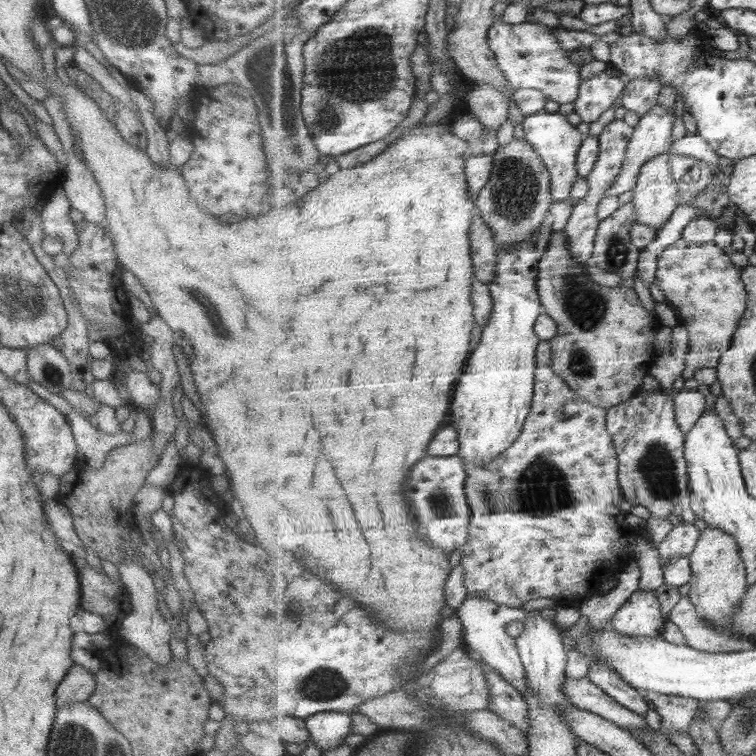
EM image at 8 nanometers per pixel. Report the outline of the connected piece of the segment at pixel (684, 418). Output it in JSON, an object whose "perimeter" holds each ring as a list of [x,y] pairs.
{"perimeter":[[[685,389],[674,393],[674,399],[677,422],[679,422],[681,430],[687,435],[705,412],[705,406],[707,406],[705,396],[697,389]]]}

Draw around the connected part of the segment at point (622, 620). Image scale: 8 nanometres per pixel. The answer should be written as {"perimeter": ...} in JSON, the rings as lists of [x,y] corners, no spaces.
{"perimeter":[[[639,590],[617,610],[610,626],[623,636],[655,639],[663,634],[666,622],[657,592]]]}

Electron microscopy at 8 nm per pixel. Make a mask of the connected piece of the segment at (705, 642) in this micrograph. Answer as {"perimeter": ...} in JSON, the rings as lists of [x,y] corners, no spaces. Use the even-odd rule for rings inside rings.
{"perimeter":[[[683,596],[671,610],[673,622],[688,641],[690,648],[707,653],[733,653],[744,650],[743,640],[729,640],[710,622],[701,617],[701,612],[691,602],[691,596]]]}

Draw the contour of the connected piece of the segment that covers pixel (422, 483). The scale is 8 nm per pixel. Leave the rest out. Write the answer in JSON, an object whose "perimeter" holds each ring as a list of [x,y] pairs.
{"perimeter":[[[461,455],[455,456],[425,456],[415,464],[411,478],[407,478],[407,501],[411,512],[417,516],[421,538],[429,540],[429,545],[439,546],[445,553],[460,550],[469,542],[469,527],[472,522],[472,506],[469,504],[465,485],[468,482],[468,472]]]}

